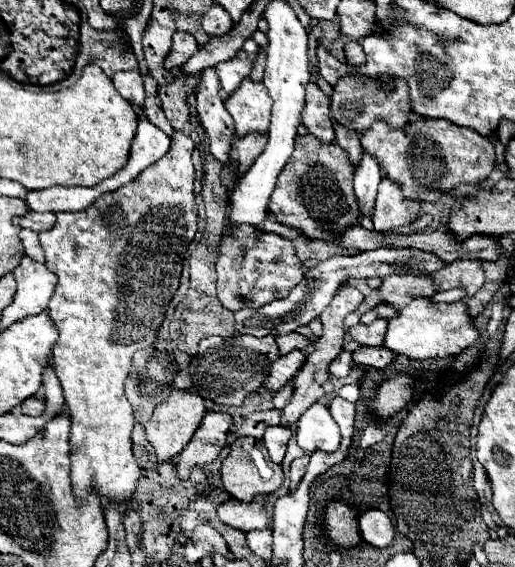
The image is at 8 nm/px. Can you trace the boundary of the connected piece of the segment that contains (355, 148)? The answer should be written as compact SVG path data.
M335 125L335 133L337 133L337 143L341 149L345 149L349 153L349 161L353 167L359 165L359 159L363 157L363 149L361 149L361 143L359 143L359 135L353 131L353 129L347 129L347 127L341 127L341 125Z

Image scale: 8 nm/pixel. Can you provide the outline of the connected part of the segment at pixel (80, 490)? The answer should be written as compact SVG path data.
M177 131L175 137L171 137L171 149L165 157L145 169L131 185L105 193L83 213L57 213L55 227L39 233L45 251L45 265L59 279L49 301L49 317L59 329L59 341L53 349L51 363L61 381L73 423L71 485L77 501L85 501L91 491L95 491L105 503L117 503L127 509L141 477L141 469L131 451L133 411L123 393L123 383L129 375L135 351L153 345L157 339L167 305L179 287L185 247L197 233L197 207L193 193L195 169L191 163L193 147L191 137Z

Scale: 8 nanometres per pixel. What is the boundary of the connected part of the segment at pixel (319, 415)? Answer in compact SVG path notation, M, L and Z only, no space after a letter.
M313 403L297 421L297 443L307 453L317 449L335 451L339 439L339 425L335 425L335 419L323 403Z

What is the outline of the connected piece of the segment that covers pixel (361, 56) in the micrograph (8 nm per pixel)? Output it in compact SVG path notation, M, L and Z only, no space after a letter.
M351 41L345 45L345 59L351 65L363 65L365 63L365 51L357 41Z

